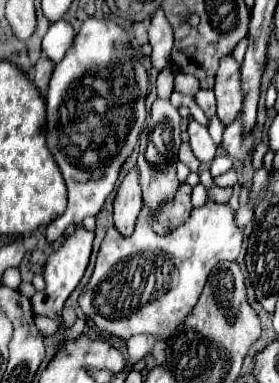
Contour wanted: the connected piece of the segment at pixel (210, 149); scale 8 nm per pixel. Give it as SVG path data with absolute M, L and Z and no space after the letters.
M190 120L188 134L190 134L190 146L192 146L194 156L196 156L200 162L212 162L214 156L216 156L216 144L214 144L214 140L210 138L206 126L198 124L196 120Z

